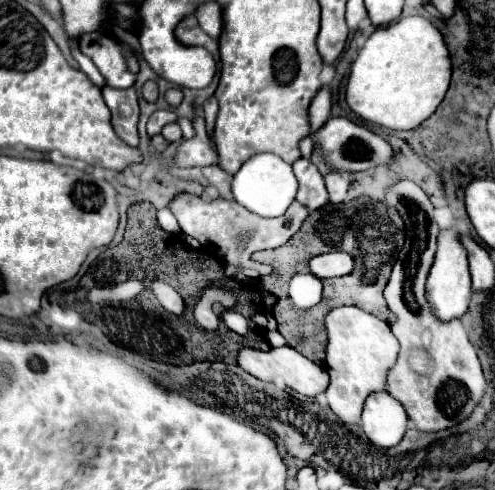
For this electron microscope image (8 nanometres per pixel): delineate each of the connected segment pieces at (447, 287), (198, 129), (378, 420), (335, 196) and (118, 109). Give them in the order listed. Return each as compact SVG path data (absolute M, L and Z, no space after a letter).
M453 228L443 230L439 234L435 262L427 278L427 300L429 300L432 314L439 320L455 320L467 312L469 296L471 296L471 276L467 268L465 248L459 242L459 232Z
M203 116L191 118L195 136L189 140L183 140L173 156L173 164L179 168L193 168L193 166L209 166L217 164L217 152L211 150L207 132L205 132L205 120Z
M373 392L373 396L365 400L361 426L367 438L377 440L381 448L399 444L399 440L405 436L407 422L409 416L405 416L405 408L401 408L401 402L387 398L385 392Z
M327 174L325 176L325 186L329 192L329 202L331 204L339 204L345 202L345 194L347 194L347 186L349 186L349 178L343 174Z
M105 86L103 98L113 114L113 128L117 132L117 136L121 136L129 146L138 147L137 118L139 118L139 106L137 106L135 88L115 90L115 88Z

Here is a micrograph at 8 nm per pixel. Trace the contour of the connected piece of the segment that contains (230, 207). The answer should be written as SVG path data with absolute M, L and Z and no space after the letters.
M179 194L171 202L169 208L175 214L181 230L187 236L199 240L201 248L215 254L225 264L255 268L261 274L261 278L269 276L273 270L271 270L271 266L253 262L251 254L257 252L257 250L283 246L301 228L303 220L309 214L309 210L305 206L301 206L299 202L293 202L283 216L261 218L261 216L253 216L253 212L249 212L247 208L241 208L241 204L237 204L237 202L229 202L229 200L223 200L223 198L203 200L203 198L195 198L195 196L189 196L189 194Z

